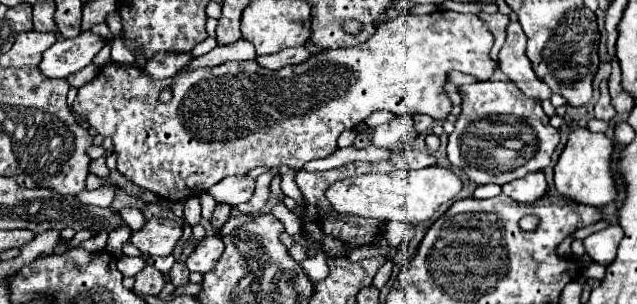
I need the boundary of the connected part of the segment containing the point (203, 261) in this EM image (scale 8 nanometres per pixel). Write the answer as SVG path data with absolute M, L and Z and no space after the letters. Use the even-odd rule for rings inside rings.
M206 237L196 249L194 253L188 257L186 265L190 271L198 271L198 273L206 273L210 269L214 269L214 265L218 263L220 255L224 253L224 243L220 237Z

